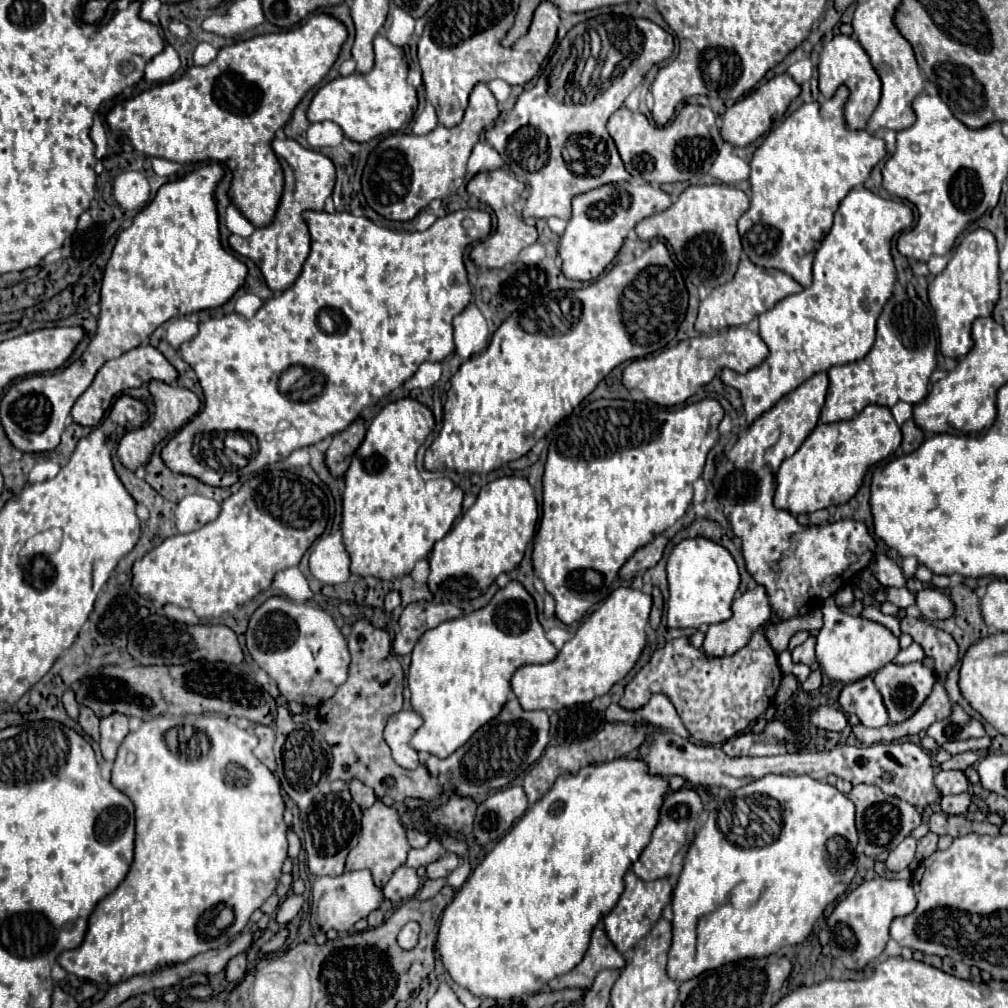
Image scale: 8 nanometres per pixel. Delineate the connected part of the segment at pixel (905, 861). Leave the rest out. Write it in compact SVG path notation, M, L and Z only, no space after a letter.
M906 837L896 849L890 851L890 855L886 859L886 869L894 871L894 873L906 869L914 859L914 851L916 851L916 839L914 837Z

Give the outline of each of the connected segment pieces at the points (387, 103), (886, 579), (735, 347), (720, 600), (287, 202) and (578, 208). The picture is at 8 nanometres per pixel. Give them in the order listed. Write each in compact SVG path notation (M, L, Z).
M378 35L374 39L374 53L376 53L376 63L370 73L352 73L348 77L338 77L324 85L312 99L308 107L308 119L310 123L316 121L334 121L342 127L344 135L352 141L370 141L376 135L382 135L386 131L398 131L402 125L408 125L414 117L414 111L418 107L416 99L416 89L408 83L408 63L404 57L404 51L396 45L392 45L384 35Z
M876 555L870 563L870 569L874 571L876 579L884 587L906 587L906 579L902 575L902 569L886 555Z
M730 327L726 333L684 339L666 346L662 351L632 361L624 369L622 383L626 389L640 389L646 399L662 407L674 407L692 397L698 387L710 383L724 367L736 373L748 373L750 369L758 367L766 357L768 347L758 333L752 333L746 327Z
M706 537L682 539L668 557L668 627L702 627L732 617L732 601L740 587L740 573L726 547Z
M274 139L272 149L284 169L284 179L286 179L284 197L280 201L276 217L268 227L256 229L250 235L250 239L230 235L228 243L236 253L246 255L252 261L256 261L256 265L260 267L260 271L266 279L266 285L272 291L284 291L296 281L296 277L302 269L302 263L306 261L306 257L310 253L310 235L308 235L308 227L302 219L302 211L306 211L306 209L322 211L324 209L326 199L332 195L336 175L334 175L334 165L326 155L306 149L294 139L284 139L284 141Z
M610 183L594 191L576 195L572 199L572 219L568 221L558 247L564 275L572 281L592 281L600 277L606 265L612 263L626 235L636 227L636 223L640 223L644 217L668 209L668 205L672 205L670 195L660 187L652 187L650 183Z

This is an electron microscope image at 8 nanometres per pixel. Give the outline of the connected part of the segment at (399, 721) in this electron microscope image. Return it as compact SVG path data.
M400 711L388 719L384 739L392 749L392 757L404 769L416 769L420 765L418 753L410 747L410 739L420 729L422 717L416 711Z

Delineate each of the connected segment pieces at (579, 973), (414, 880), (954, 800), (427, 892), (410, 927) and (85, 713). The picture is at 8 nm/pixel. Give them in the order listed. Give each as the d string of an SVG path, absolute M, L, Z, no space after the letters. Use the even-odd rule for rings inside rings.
M598 923L592 933L590 947L584 955L584 959L566 975L556 977L550 987L552 989L566 989L566 987L580 987L590 989L594 983L594 977L602 969L622 969L626 965L624 957L616 951L612 941L608 941L608 935L604 931L604 925Z
M412 867L396 869L392 879L382 887L384 897L392 903L400 903L400 901L414 897L418 893L418 889L420 889L420 879L416 875L416 869L412 869Z
M958 793L958 795L944 795L942 797L942 811L946 815L962 815L966 813L970 805L970 793Z
M426 879L424 881L424 887L422 887L422 891L420 891L420 899L428 899L428 897L434 897L440 889L444 887L444 879L436 879L436 881L432 881L432 879Z
M410 921L410 923L406 923L404 929L398 933L398 945L400 945L404 951L410 951L410 949L416 947L418 937L420 937L420 923L418 923L418 921Z
M80 709L80 717L78 723L82 725L82 729L94 739L100 741L100 719L96 717L96 713L92 713L92 709Z

